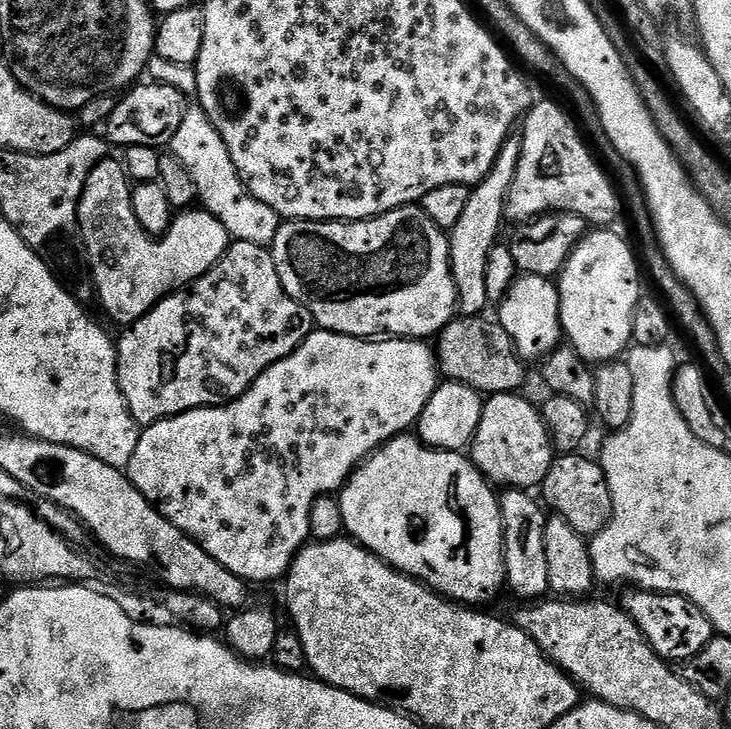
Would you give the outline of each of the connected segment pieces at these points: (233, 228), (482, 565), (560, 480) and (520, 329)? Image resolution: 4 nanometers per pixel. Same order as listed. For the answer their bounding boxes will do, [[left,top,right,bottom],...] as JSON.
[[170,107,282,246],[338,434,506,606],[542,454,612,538],[498,275,561,361]]

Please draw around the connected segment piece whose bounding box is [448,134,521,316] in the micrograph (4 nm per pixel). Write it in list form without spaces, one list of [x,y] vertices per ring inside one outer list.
[[[513,134],[500,148],[498,158],[490,174],[481,184],[475,185],[470,194],[470,203],[462,213],[462,219],[450,229],[448,253],[452,259],[452,277],[456,283],[456,302],[461,316],[478,316],[489,307],[486,294],[486,262],[490,250],[501,239],[500,223],[505,223],[504,207],[508,201],[508,191],[514,182],[520,157],[519,135]]]

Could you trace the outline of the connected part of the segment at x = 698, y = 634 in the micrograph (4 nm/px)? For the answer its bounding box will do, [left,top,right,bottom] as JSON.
[622,587,714,662]

